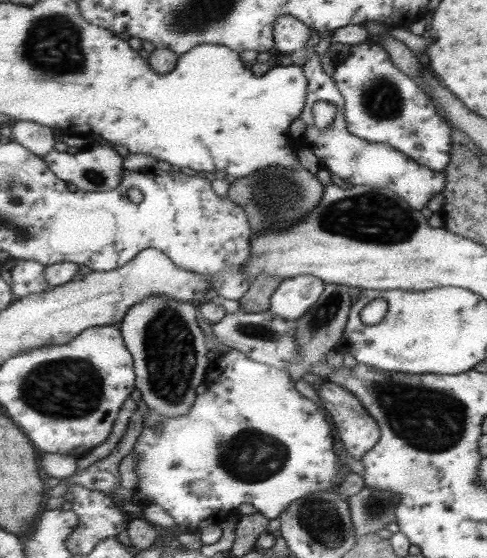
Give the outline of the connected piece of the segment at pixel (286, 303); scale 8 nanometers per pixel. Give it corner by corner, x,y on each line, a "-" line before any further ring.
309,274
285,279
274,293
271,310
287,321
295,322
320,300
324,290
325,282

